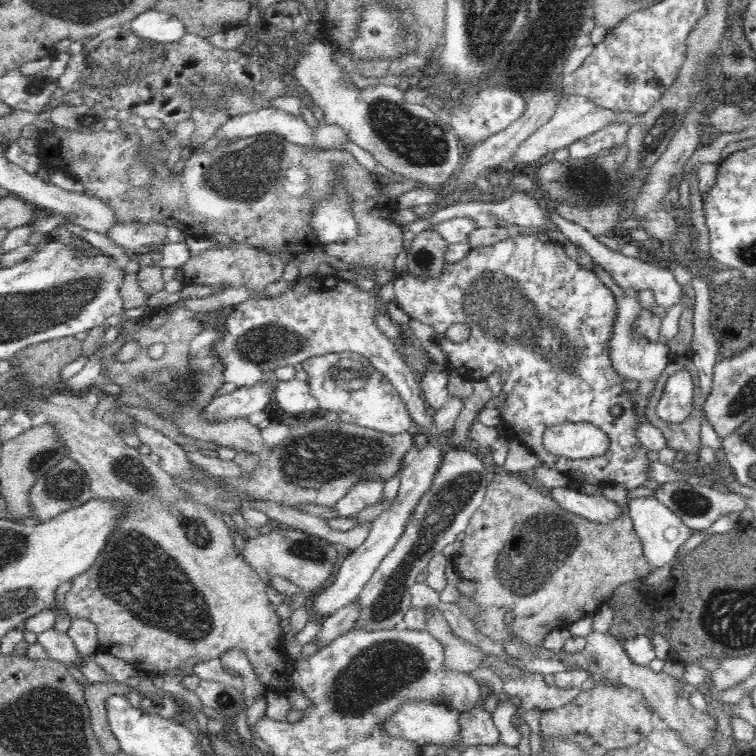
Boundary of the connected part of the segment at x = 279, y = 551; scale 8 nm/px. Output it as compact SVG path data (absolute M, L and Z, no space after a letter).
M276 525L268 534L248 536L244 546L238 553L248 564L252 565L252 568L260 575L260 578L263 578L266 582L276 575L284 577L292 584L299 586L302 592L309 597L316 594L330 582L338 563L341 561L339 558L340 552L336 550L336 546L333 543L329 543L318 536L281 525Z

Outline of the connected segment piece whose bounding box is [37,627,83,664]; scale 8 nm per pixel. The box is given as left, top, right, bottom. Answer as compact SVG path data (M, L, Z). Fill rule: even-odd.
M55 627L48 628L48 630L37 635L37 642L40 642L45 648L50 660L76 664L83 658L67 633L60 632Z

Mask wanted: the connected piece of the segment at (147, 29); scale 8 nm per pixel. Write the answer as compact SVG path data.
M154 8L137 14L131 20L130 31L136 37L161 43L176 42L188 32L180 19L170 13L158 12Z

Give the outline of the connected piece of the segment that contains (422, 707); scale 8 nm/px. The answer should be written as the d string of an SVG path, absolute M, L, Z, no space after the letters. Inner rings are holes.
M410 702L389 719L384 729L392 738L408 739L422 746L433 744L448 748L462 736L459 713L436 704Z

